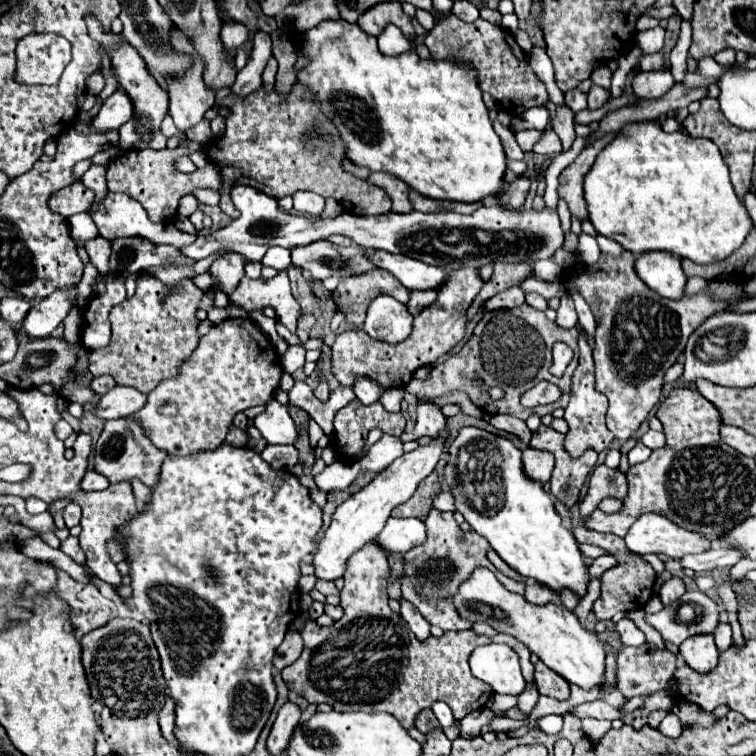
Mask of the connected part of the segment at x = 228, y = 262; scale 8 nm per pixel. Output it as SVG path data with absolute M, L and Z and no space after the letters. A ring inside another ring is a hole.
M240 254L222 256L210 266L210 274L216 278L216 284L220 284L222 292L232 294L238 282L244 278L244 260Z

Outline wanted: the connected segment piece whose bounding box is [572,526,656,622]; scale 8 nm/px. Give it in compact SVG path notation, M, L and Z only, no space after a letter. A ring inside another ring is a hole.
M578 526L574 528L574 538L576 542L580 544L594 544L598 548L604 548L610 556L614 556L618 560L616 566L612 566L610 570L606 570L600 580L602 580L602 594L600 598L594 602L594 616L598 620L604 620L604 622L610 622L610 620L618 620L622 614L630 612L630 610L640 610L644 608L644 604L652 598L654 594L654 582L656 582L656 572L654 568L638 554L632 554L630 550L626 550L626 544L620 536L614 536L614 534L600 534L600 532L592 532L592 530L586 530L584 526Z

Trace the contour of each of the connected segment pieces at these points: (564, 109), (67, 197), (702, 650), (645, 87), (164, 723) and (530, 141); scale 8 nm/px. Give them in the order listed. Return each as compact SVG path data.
M566 104L556 106L556 116L554 116L554 122L552 122L552 130L560 136L562 148L568 150L572 146L576 134L574 134L574 112Z
M74 182L62 190L58 190L58 194L54 194L54 198L50 198L50 208L58 214L62 214L64 218L70 218L70 214L76 212L86 212L90 208L94 200L94 192L88 190L82 182Z
M696 634L680 644L680 654L694 670L708 672L718 664L718 648L714 644L714 634Z
M668 68L632 72L632 90L638 98L660 98L674 86L674 76Z
M166 698L166 704L164 704L164 708L160 710L160 728L162 728L162 734L164 734L164 738L168 738L170 742L178 742L176 738L174 738L174 728L176 728L176 718L174 718L174 700L172 698Z
M522 130L520 134L516 134L516 140L524 152L530 152L532 146L542 138L542 134L544 134L544 130L542 132L540 130Z

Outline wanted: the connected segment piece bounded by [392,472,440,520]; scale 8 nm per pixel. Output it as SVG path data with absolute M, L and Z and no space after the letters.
M432 472L432 474L418 486L418 492L416 492L408 502L404 502L402 506L398 506L392 516L398 516L398 518L418 516L418 518L426 520L426 514L428 514L430 508L432 508L432 498L434 498L434 494L436 494L438 490L440 490L438 474Z

